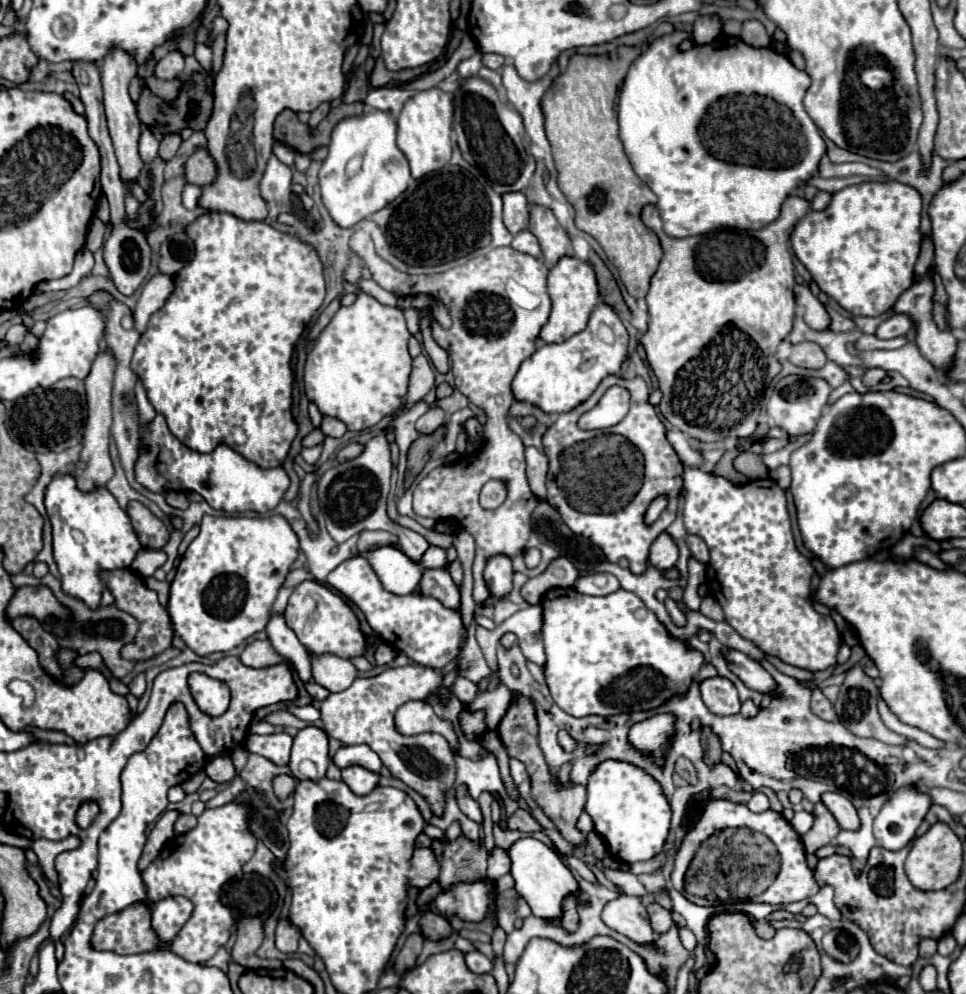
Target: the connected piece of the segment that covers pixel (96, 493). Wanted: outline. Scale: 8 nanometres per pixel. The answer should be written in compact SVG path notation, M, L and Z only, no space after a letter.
M61 472L45 488L45 508L53 526L53 558L61 572L63 590L83 600L89 608L97 608L103 592L101 570L129 568L143 548L133 532L131 518L119 508L115 496L105 486L83 492L77 488L73 474Z

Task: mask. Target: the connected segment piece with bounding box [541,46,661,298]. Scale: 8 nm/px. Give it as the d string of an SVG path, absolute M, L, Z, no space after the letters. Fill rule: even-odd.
M621 46L619 54L573 54L567 70L553 80L541 102L547 138L559 172L559 188L577 212L575 226L601 244L633 298L645 298L649 280L661 260L659 238L641 222L641 208L655 204L657 198L633 172L617 126L619 86L623 84L629 64L639 54L641 48L631 46ZM627 202L635 202L633 208L627 206Z

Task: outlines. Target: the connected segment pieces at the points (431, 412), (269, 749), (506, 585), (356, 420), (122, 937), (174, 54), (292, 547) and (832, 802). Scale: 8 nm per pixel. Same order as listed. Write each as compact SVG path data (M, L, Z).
M435 406L435 408L429 408L419 420L417 420L417 430L421 432L421 434L425 434L425 432L435 432L439 426L443 426L445 424L445 412L439 408L439 406Z
M275 732L271 736L259 736L259 734L249 734L245 748L249 752L261 754L275 762L277 766L285 766L289 762L289 750L291 750L293 738L287 732Z
M495 554L485 564L485 582L489 586L491 596L501 598L511 590L511 578L513 578L513 566L511 558L505 554Z
M359 290L357 300L351 306L341 306L331 318L327 328L319 334L305 362L305 392L311 402L317 404L321 414L333 416L349 430L365 430L381 422L385 416L395 412L407 394L407 382L411 374L411 356L407 350L411 334L405 324L405 316L399 308L377 302L371 294Z
M133 904L123 912L105 916L97 922L91 946L115 954L139 954L157 946L157 936L149 926L149 910Z
M171 50L161 62L157 62L155 76L163 78L163 80L171 80L171 78L181 76L181 72L183 72L183 60L185 60L185 56L179 50Z
M203 516L199 536L185 550L177 574L169 592L169 616L173 620L177 636L199 656L211 652L229 652L243 644L253 634L265 630L271 618L271 606L277 598L277 590L285 582L285 576L299 552L297 536L289 522L281 516L247 518L247 516Z
M825 792L821 796L821 802L831 810L831 814L835 816L835 820L839 822L841 828L845 828L845 830L859 828L859 816L857 816L857 810L849 798L845 798L839 792Z

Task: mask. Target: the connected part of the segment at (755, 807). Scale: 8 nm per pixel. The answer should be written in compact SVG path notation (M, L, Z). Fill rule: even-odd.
M757 792L757 794L753 794L753 798L747 802L747 808L749 808L751 812L765 812L765 810L769 810L769 800L767 800L767 796L765 796L763 792Z

